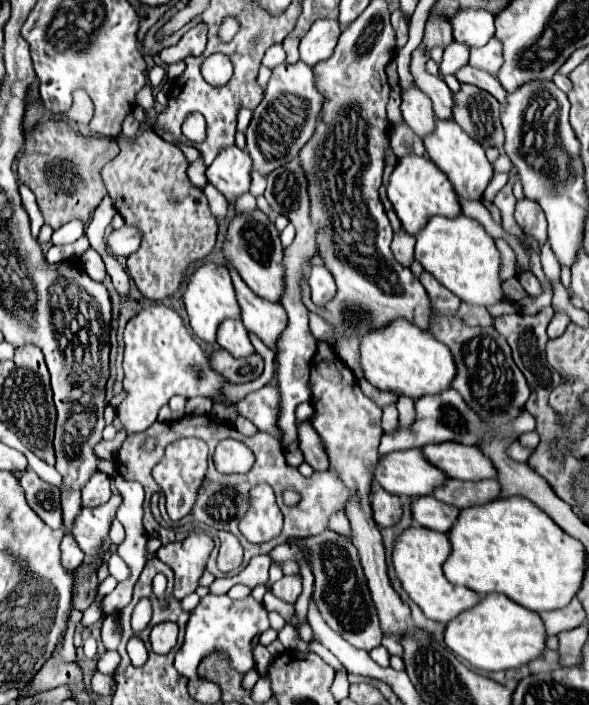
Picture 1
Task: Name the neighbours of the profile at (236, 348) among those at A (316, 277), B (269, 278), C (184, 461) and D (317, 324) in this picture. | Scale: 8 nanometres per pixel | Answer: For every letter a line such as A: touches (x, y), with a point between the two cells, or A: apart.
A: apart
B: apart
C: apart
D: apart

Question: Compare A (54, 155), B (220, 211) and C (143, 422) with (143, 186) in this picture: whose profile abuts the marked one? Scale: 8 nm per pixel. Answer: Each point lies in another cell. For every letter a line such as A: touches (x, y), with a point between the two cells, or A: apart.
A: touches (106, 163)
B: touches (209, 207)
C: touches (158, 302)

